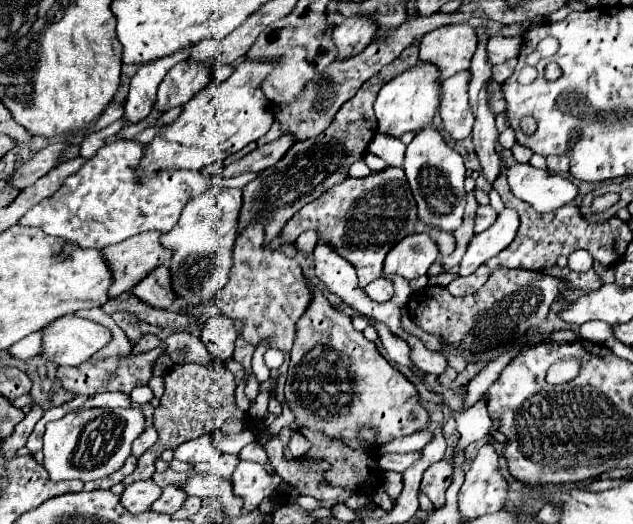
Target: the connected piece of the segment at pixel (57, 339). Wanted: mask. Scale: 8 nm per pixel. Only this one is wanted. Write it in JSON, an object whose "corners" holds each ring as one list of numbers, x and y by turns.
{"corners":[[68,314,44,328,44,356,58,366,80,366,110,338,112,332,106,326]]}

